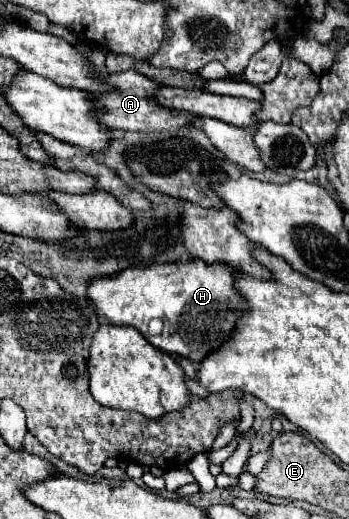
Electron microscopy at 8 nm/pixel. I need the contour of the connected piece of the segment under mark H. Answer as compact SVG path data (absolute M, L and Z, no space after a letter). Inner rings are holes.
M196 259L186 263L132 267L112 277L90 279L86 283L86 295L94 305L96 315L106 317L110 325L134 327L154 347L198 363L206 353L224 343L240 313L244 313L244 301L232 289L232 275L234 269L228 269L226 265L208 265ZM154 317L164 321L164 331L158 337L148 335L148 323Z

